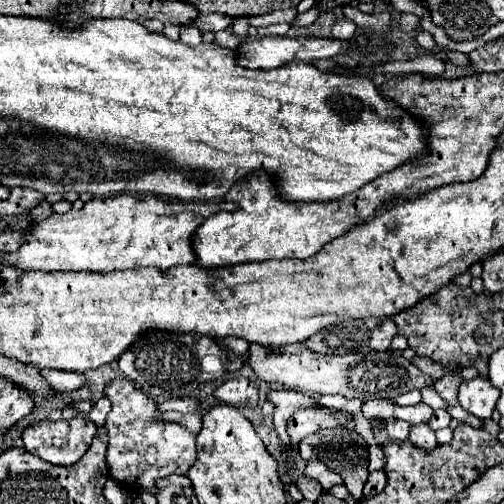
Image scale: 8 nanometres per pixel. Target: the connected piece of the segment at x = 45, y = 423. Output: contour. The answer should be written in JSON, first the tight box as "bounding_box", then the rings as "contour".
{"bounding_box":[21,418,97,466],"contour":[[[71,418],[71,420],[37,420],[33,422],[21,436],[25,450],[33,456],[39,456],[41,460],[47,460],[55,466],[71,466],[75,464],[89,448],[93,436],[97,432],[97,426],[91,420],[85,418]]]}

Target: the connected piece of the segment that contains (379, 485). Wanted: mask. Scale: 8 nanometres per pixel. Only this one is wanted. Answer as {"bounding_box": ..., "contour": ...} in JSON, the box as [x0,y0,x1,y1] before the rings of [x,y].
{"bounding_box":[363,470,387,496],"contour":[[[377,470],[377,472],[371,472],[369,474],[369,480],[365,484],[365,490],[363,490],[363,496],[373,496],[373,494],[379,494],[383,490],[383,486],[387,484],[387,476],[385,476],[385,470]]]}

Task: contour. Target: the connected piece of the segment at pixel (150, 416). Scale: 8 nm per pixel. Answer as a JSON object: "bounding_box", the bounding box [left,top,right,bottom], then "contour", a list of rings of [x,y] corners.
{"bounding_box":[105,378,197,494],"contour":[[[117,378],[105,388],[107,398],[113,408],[105,420],[109,448],[107,448],[107,464],[111,476],[121,480],[131,488],[143,488],[155,494],[155,480],[169,474],[187,474],[197,458],[195,450],[195,434],[181,428],[175,422],[157,422],[155,400],[135,388],[127,378]]]}

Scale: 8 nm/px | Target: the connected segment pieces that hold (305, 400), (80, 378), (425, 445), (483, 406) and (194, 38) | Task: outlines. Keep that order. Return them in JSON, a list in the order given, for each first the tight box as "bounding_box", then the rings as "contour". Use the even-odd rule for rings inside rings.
[{"bounding_box":[267,390,315,446],"contour":[[[271,390],[267,394],[267,400],[275,406],[275,414],[273,414],[273,426],[281,438],[281,444],[287,446],[289,444],[289,436],[287,436],[287,420],[291,418],[291,414],[299,408],[307,408],[313,406],[315,400],[309,394],[297,392],[297,390]]]},{"bounding_box":[43,370,87,392],"contour":[[[43,370],[43,378],[49,386],[53,386],[57,392],[71,392],[85,386],[87,378],[85,374],[71,374],[67,370]]]},{"bounding_box":[409,422,437,450],"contour":[[[421,422],[421,424],[413,424],[411,426],[411,434],[409,434],[409,440],[423,448],[423,450],[433,450],[437,446],[437,440],[435,440],[435,432],[429,428],[429,422]]]},{"bounding_box":[459,378,499,420],"contour":[[[473,378],[473,380],[461,382],[459,386],[461,406],[483,420],[491,418],[497,406],[497,400],[499,400],[499,390],[495,390],[495,386],[491,386],[491,382],[485,378]]]},{"bounding_box":[179,24,201,46],"contour":[[[195,24],[181,26],[181,36],[179,36],[179,38],[181,38],[181,42],[195,46],[195,44],[201,42],[201,30],[199,30]]]}]

